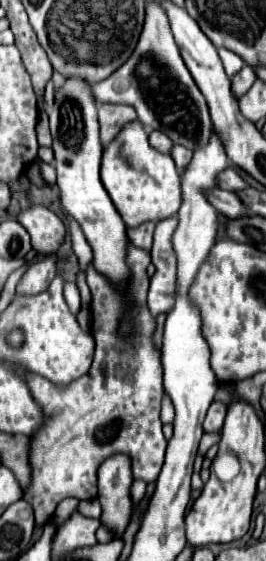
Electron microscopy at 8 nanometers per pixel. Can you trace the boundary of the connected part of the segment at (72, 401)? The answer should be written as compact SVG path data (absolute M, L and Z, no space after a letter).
M128 245L126 261L132 271L128 295L138 307L136 341L130 343L118 335L122 319L122 293L90 265L86 271L86 281L92 293L92 337L96 341L96 353L90 371L68 387L58 389L48 379L18 369L20 377L28 383L28 389L32 389L32 395L44 415L44 425L30 437L28 461L32 473L30 485L22 489L22 499L32 505L38 527L44 527L50 521L56 505L66 497L76 497L80 501L96 499L96 471L110 455L128 455L132 461L132 477L144 479L146 483L156 481L162 469L166 451L166 439L160 431L160 401L164 391L162 363L150 341L156 325L146 307L146 267L150 265L150 253Z

